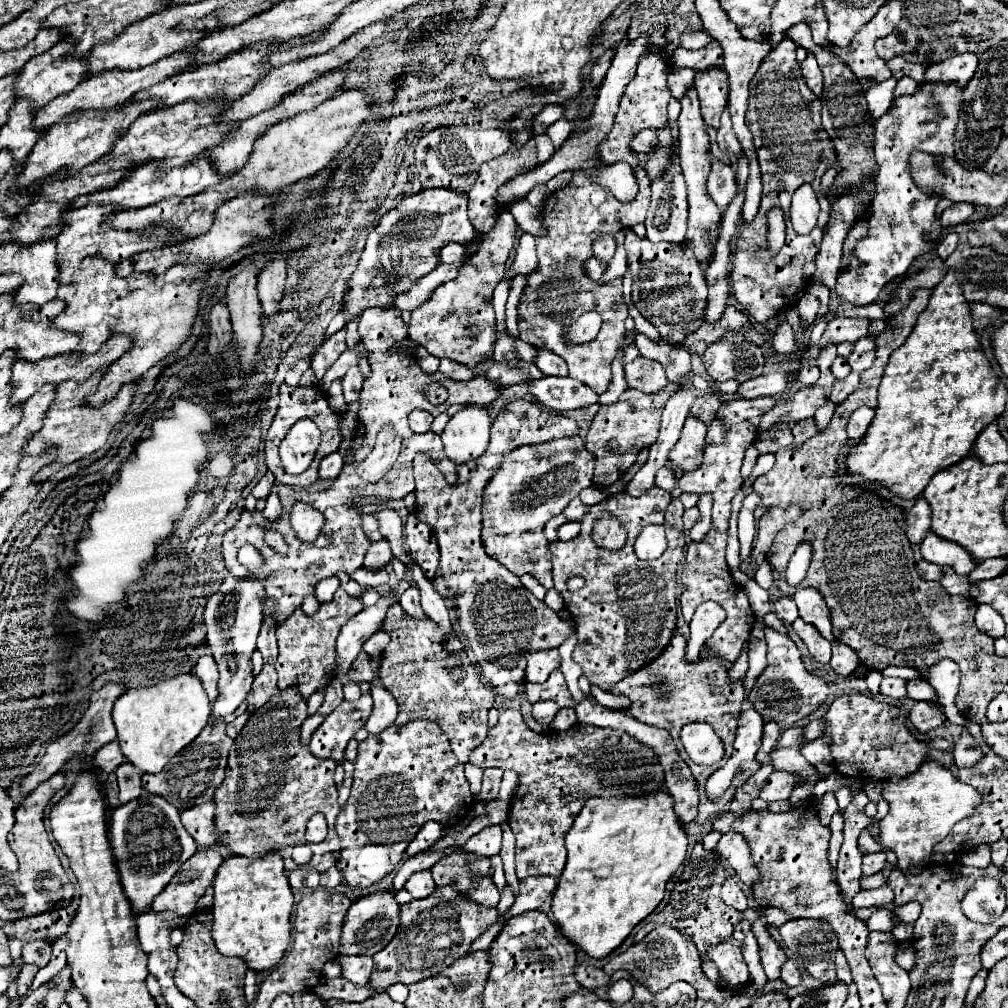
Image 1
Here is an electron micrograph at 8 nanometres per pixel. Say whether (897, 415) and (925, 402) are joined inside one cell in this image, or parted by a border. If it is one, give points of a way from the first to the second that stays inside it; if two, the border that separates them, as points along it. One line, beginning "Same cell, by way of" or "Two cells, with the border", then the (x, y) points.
Same cell, by way of (905, 396)

